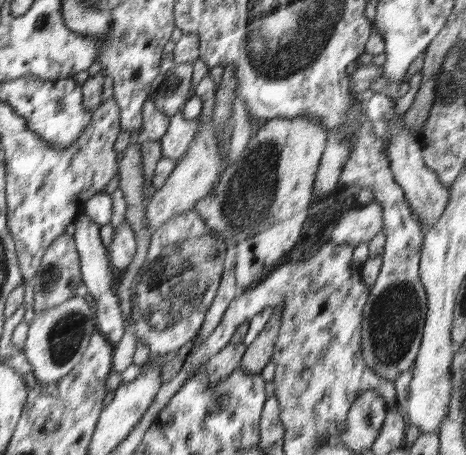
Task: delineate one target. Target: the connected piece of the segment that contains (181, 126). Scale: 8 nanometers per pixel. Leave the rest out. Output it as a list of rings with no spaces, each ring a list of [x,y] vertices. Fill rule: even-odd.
[[[178,110],[175,116],[171,117],[169,128],[165,136],[160,138],[162,157],[172,160],[175,164],[187,150],[189,143],[199,130],[199,118],[187,121],[181,116]]]

